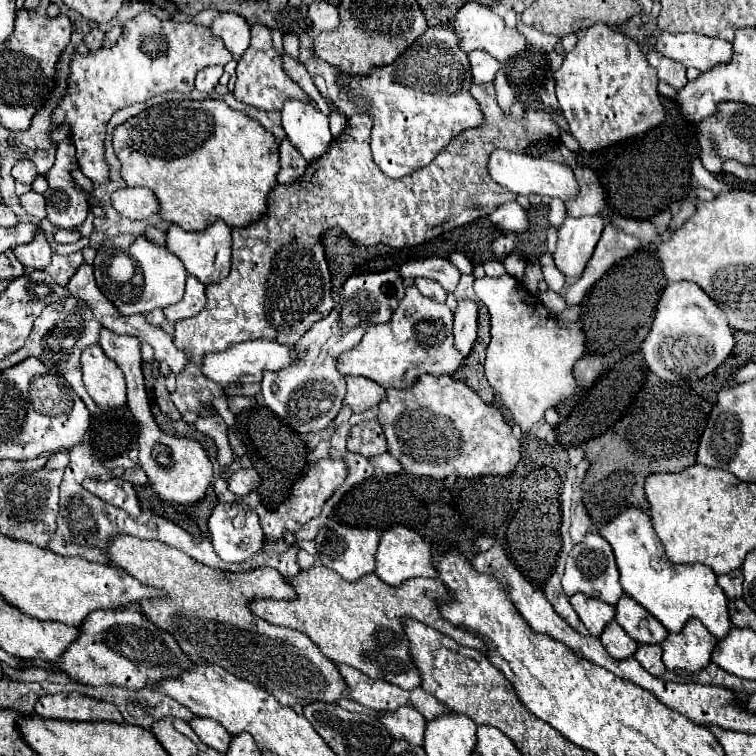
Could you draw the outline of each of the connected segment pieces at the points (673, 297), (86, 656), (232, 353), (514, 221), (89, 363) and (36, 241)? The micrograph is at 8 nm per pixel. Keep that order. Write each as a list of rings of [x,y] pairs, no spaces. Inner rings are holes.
[[[670,282],[656,304],[656,316],[640,352],[662,380],[700,380],[730,356],[734,344],[726,314],[698,284]]]
[[[96,610],[78,626],[78,638],[56,660],[56,668],[70,680],[100,686],[124,684],[128,688],[156,686],[164,678],[174,678],[192,666],[168,632],[154,628],[138,610]]]
[[[248,340],[248,342],[240,342],[240,344],[234,344],[230,346],[228,350],[224,352],[210,352],[202,358],[202,364],[200,364],[200,370],[204,374],[204,378],[216,382],[218,386],[226,386],[226,384],[252,384],[252,382],[260,382],[262,378],[262,372],[264,370],[278,370],[278,368],[284,368],[286,362],[292,362],[292,346],[284,346],[284,344],[278,344],[278,342],[272,342],[272,340]]]
[[[506,202],[492,212],[492,224],[502,232],[526,232],[528,230],[528,214],[518,202]]]
[[[98,344],[82,352],[84,386],[98,408],[126,406],[126,382],[122,370],[102,352]]]
[[[38,230],[28,244],[16,246],[16,248],[14,248],[14,254],[16,254],[16,258],[18,258],[26,268],[44,270],[44,268],[50,264],[52,250],[50,250],[50,246],[48,246],[48,242],[46,242],[46,238],[44,238],[44,232]]]

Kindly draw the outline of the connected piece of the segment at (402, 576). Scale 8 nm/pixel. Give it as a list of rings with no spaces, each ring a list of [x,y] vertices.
[[[392,526],[380,536],[374,572],[380,580],[384,580],[386,584],[392,584],[392,586],[398,586],[400,582],[414,578],[414,576],[428,576],[428,578],[438,576],[436,568],[432,566],[432,560],[430,560],[430,546],[424,542],[424,538],[418,532],[414,532],[406,526]]]

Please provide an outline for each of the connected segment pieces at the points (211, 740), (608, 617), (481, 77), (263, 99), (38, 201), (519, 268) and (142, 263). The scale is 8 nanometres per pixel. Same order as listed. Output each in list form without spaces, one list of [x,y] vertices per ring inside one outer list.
[[[196,716],[190,720],[190,726],[206,746],[210,746],[222,754],[226,752],[226,744],[230,744],[230,734],[216,720]]]
[[[582,592],[570,596],[570,604],[574,606],[576,614],[580,616],[580,620],[584,622],[584,626],[588,628],[588,632],[592,636],[600,636],[602,628],[614,620],[614,606],[602,602],[602,600],[596,600],[596,598],[590,598]]]
[[[482,50],[470,52],[468,60],[470,60],[470,74],[472,74],[474,84],[492,82],[496,76],[496,70],[500,68],[500,62]]]
[[[254,24],[250,26],[250,34],[252,34],[250,46],[238,60],[234,96],[240,102],[248,102],[260,110],[282,110],[282,100],[286,100],[288,96],[294,96],[298,100],[310,100],[304,94],[304,90],[296,82],[292,82],[292,78],[284,72],[282,54],[272,46],[272,30],[262,24]]]
[[[30,190],[28,194],[20,196],[20,204],[24,206],[24,210],[28,214],[32,214],[36,220],[44,220],[46,218],[46,206],[44,206],[44,196]]]
[[[514,250],[514,252],[510,252],[508,256],[504,256],[506,260],[502,260],[504,262],[504,266],[506,266],[506,272],[510,274],[510,276],[514,276],[516,280],[522,280],[522,276],[524,276],[524,268],[526,268],[526,260],[522,258],[522,252],[520,250]]]
[[[130,236],[128,244],[122,244],[122,250],[134,260],[136,264],[136,274],[132,278],[132,282],[126,284],[114,284],[110,278],[106,278],[106,260],[112,258],[114,254],[114,246],[104,246],[98,250],[96,258],[94,258],[94,274],[96,274],[96,282],[100,286],[100,290],[106,294],[106,298],[124,314],[146,314],[152,312],[156,308],[166,308],[170,304],[176,304],[182,300],[184,294],[184,284],[186,284],[186,268],[184,264],[178,260],[178,256],[174,256],[166,246],[158,246],[154,242],[150,242],[146,236]]]

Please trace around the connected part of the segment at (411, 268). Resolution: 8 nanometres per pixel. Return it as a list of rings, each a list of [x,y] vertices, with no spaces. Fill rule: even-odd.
[[[426,258],[416,262],[406,262],[400,268],[404,278],[430,278],[436,280],[444,290],[454,290],[460,280],[460,270],[448,258]]]

